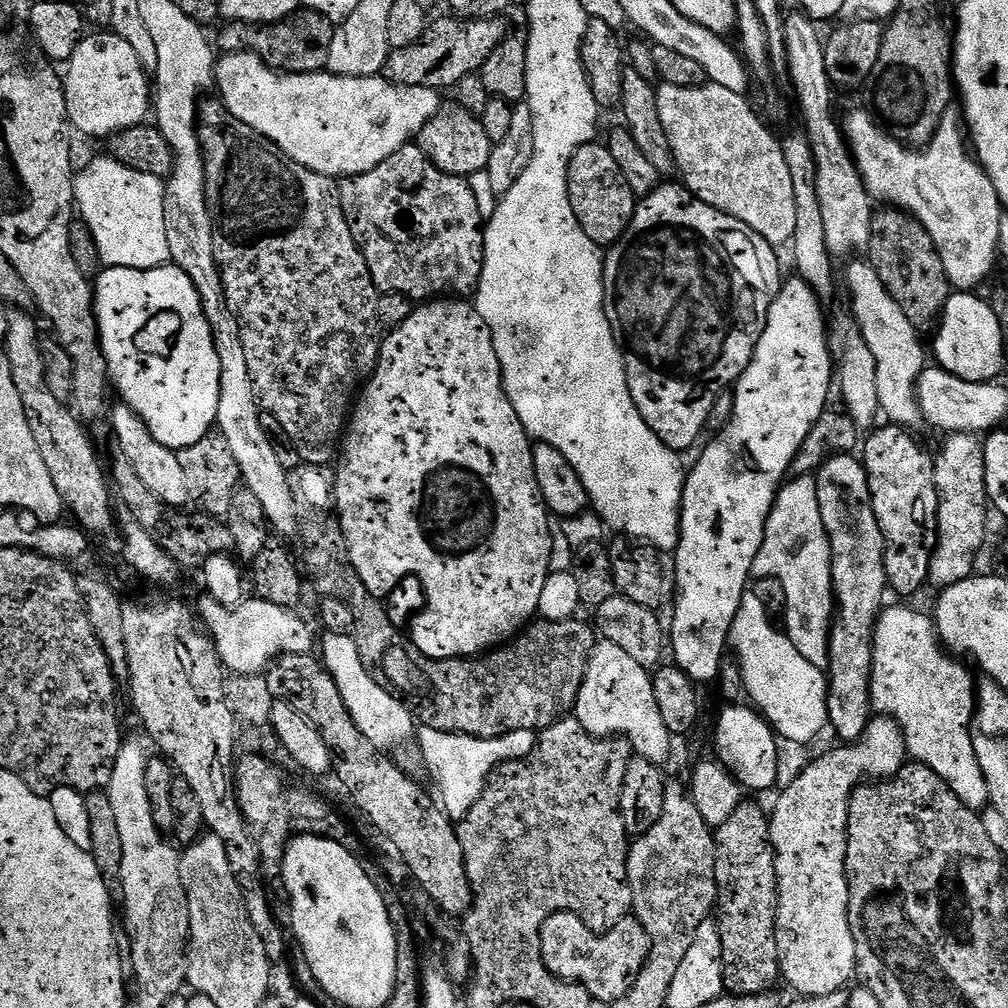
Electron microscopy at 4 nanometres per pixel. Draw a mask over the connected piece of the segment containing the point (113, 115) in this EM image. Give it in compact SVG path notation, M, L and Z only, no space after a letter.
M100 30L95 33L85 35L82 43L78 46L78 50L74 50L74 54L66 62L66 68L68 73L63 73L62 79L64 82L64 93L66 94L66 110L68 111L68 122L72 125L73 129L77 133L80 132L84 136L104 136L103 138L111 138L116 135L117 132L126 130L127 128L133 128L139 124L145 123L150 116L150 76L149 73L144 71L144 63L138 58L138 54L134 54L134 50L130 47L130 42L126 42L126 38L117 36L115 32L111 30Z

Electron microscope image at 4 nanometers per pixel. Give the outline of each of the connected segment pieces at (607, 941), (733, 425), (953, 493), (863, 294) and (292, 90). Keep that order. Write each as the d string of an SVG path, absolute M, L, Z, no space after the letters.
M555 912L547 916L540 925L538 935L544 967L550 970L550 974L570 984L581 984L591 994L593 1001L600 1003L601 1000L604 1006L610 1006L634 986L642 966L648 961L648 935L632 914L624 916L622 922L618 922L618 926L614 926L609 932L599 933L586 927L582 918L572 912Z
M792 278L789 284L788 281L781 283L750 366L734 385L734 414L728 425L711 437L712 441L687 473L680 503L680 541L674 553L676 609L672 612L672 628L670 624L670 652L676 655L675 667L681 668L691 680L712 682L720 672L720 665L726 659L724 648L726 652L732 623L744 593L749 591L754 558L758 558L776 496L798 450L809 443L819 416L829 407L828 387L834 384L834 352L828 349L828 328L820 307L820 297L806 281Z
M953 432L947 437L948 440L940 448L940 453L935 453L934 463L936 465L936 489L938 490L938 514L936 515L936 545L932 551L932 557L930 558L930 570L928 571L928 584L931 587L936 587L936 590L943 590L954 586L954 582L962 582L967 576L973 575L975 564L978 564L978 556L976 560L976 551L980 547L983 549L984 535L988 532L988 512L990 513L988 495L986 494L986 466L984 465L984 445L979 435L971 432Z
M860 259L848 272L848 288L852 291L852 316L856 319L855 327L859 329L866 346L874 354L880 412L884 416L888 415L893 425L916 430L919 424L925 423L914 391L920 373L926 367L924 348L920 345L921 333L910 322L910 318L902 314L902 306L898 306L898 302L890 298L874 266L867 259Z
M229 52L214 64L214 88L229 114L238 122L258 130L278 146L293 164L301 164L323 176L347 178L374 170L390 154L419 137L422 126L435 118L442 107L441 93L426 86L391 84L383 75L346 78L322 72L277 72L252 52Z

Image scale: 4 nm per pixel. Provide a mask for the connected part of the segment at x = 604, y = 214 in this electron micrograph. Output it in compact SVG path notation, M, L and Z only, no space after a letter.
M593 142L576 149L568 163L568 193L574 218L578 218L578 226L582 226L586 238L601 246L611 246L624 237L634 218L638 198L630 190L630 182L622 170L618 170L618 162L614 162L614 154L610 154L607 146Z

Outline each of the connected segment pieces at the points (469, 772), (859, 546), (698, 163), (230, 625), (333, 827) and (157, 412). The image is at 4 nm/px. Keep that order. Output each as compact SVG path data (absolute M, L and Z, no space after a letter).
M327 633L318 644L318 652L328 672L338 682L342 698L362 734L384 752L391 753L399 744L408 744L416 736L424 762L438 784L441 805L454 822L460 821L477 802L485 788L490 773L497 765L508 760L522 760L529 756L536 745L537 733L533 730L514 730L494 739L478 739L470 735L456 735L453 732L434 730L417 724L412 712L399 696L393 694L377 677L362 666L358 646L351 636Z
M833 454L815 473L818 490L818 510L822 510L822 522L826 526L828 541L832 547L832 592L836 595L836 610L832 621L832 633L828 635L828 722L841 741L851 742L866 730L874 715L870 682L872 681L872 643L876 622L885 607L884 592L888 579L884 569L884 535L878 526L878 518L872 509L872 495L868 475L863 463L852 454Z
M711 82L697 88L670 86L669 84L661 83L657 87L656 97L658 98L658 118L662 118L662 126L666 129L666 138L672 151L673 160L676 163L675 171L678 173L684 187L690 192L695 192L698 199L702 202L722 210L728 216L738 218L738 222L746 222L746 226L750 226L750 230L762 234L762 238L766 238L766 242L770 242L773 246L787 245L794 234L794 182L790 178L790 166L786 166L783 143L778 139L778 136L776 140L775 134L756 117L755 112L748 105L747 99L749 97L734 90L726 90L726 86L718 86Z
M204 598L200 612L198 608L199 619L211 636L220 661L229 673L237 676L261 675L277 657L309 655L313 651L314 640L312 644L312 632L300 614L299 611L274 606L274 602L259 598L245 599L237 608L227 608L217 600Z
M243 753L237 759L234 771L236 796L239 798L244 820L258 846L261 875L267 881L283 875L285 850L297 835L325 836L339 842L351 852L362 852L357 836L347 822L332 811L330 805L320 801L316 793L294 784L284 771L264 757Z
M165 266L162 268L110 268L105 267L94 280L94 303L96 305L96 324L100 327L100 348L108 363L108 379L111 387L120 391L119 399L132 408L146 422L150 434L162 446L173 450L194 446L202 442L205 436L213 431L218 414L218 398L220 397L220 363L214 350L214 338L210 324L206 322L206 314L202 310L202 302L198 290L194 290L194 282L178 267Z

